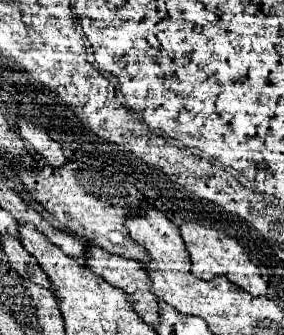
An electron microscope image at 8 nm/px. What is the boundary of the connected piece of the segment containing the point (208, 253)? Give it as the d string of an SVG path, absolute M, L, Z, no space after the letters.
M185 222L181 228L181 238L187 246L189 258L193 262L193 274L201 280L213 280L215 276L227 276L235 286L243 288L245 292L253 294L253 296L265 296L267 294L267 284L263 282L259 268L249 260L249 256L245 254L245 250L227 234L219 232L219 230L211 230L211 228L203 228L195 222Z

